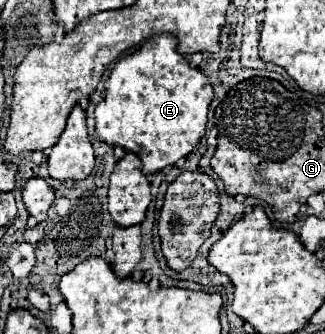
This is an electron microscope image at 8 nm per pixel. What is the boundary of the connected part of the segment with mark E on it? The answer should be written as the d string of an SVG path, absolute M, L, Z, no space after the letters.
M156 35L132 55L122 57L106 85L104 105L96 107L96 135L142 159L144 173L158 173L190 155L206 133L206 113L214 99L210 81L176 51L174 35Z

